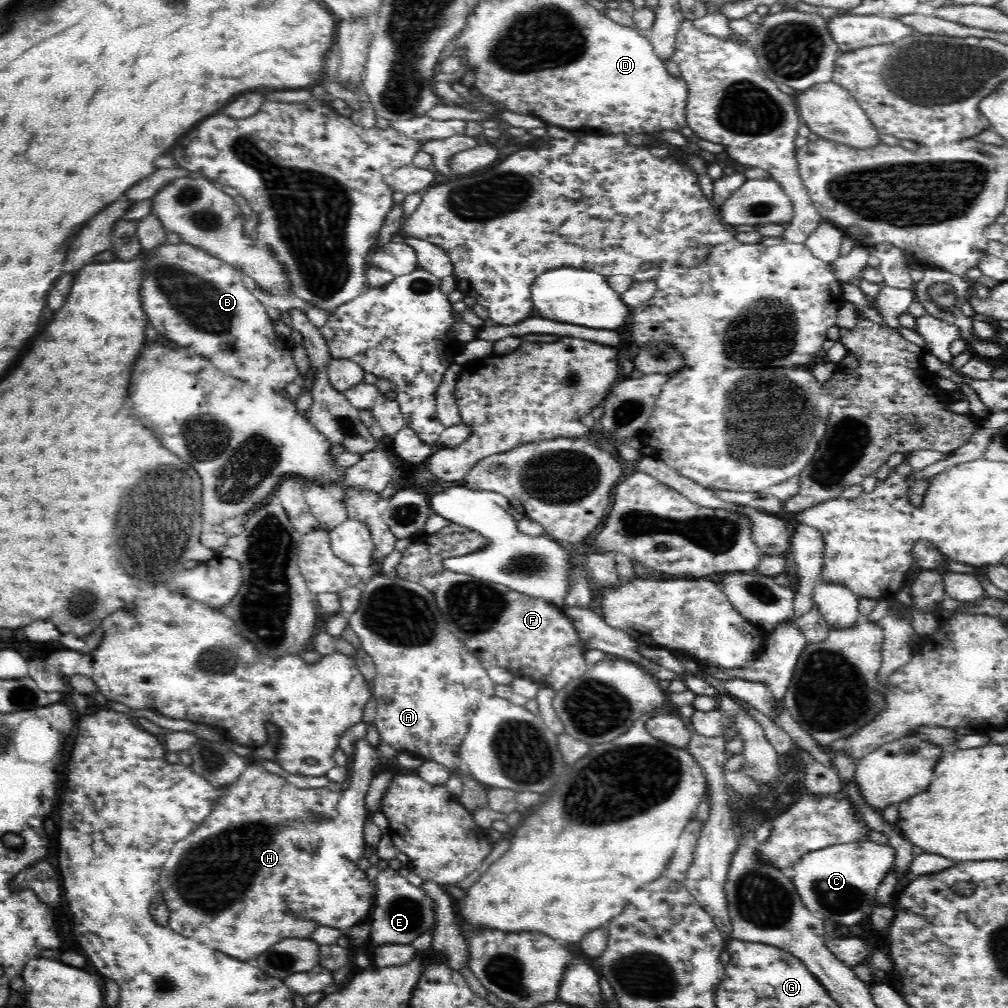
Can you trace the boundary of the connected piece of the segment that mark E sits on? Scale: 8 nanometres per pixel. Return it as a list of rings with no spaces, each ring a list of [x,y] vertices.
[[[389,866],[379,872],[375,883],[377,889],[375,907],[369,919],[372,925],[369,941],[376,945],[411,944],[420,934],[432,930],[436,922],[437,909],[434,905],[434,899],[426,891],[422,891],[422,888],[416,888],[407,879],[403,878],[397,870]]]

